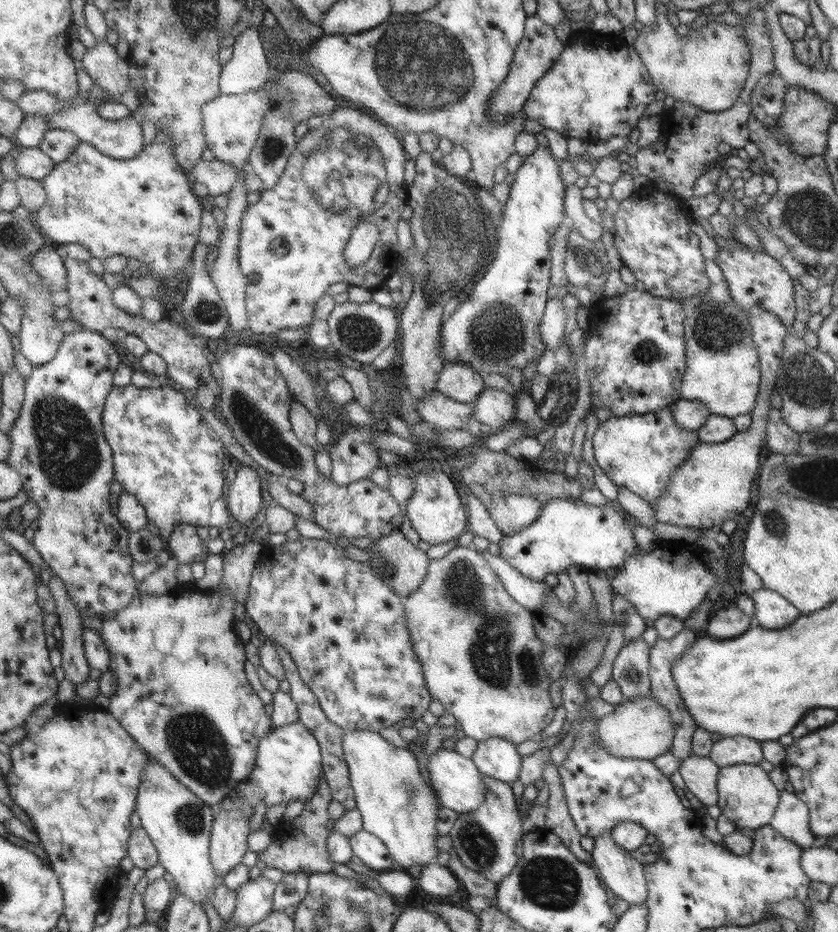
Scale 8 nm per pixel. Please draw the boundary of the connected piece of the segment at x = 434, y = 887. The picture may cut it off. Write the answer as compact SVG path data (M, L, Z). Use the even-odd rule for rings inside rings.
M437 862L421 868L417 884L425 894L441 896L441 898L455 896L457 892L463 890L460 880L451 872L451 869Z

